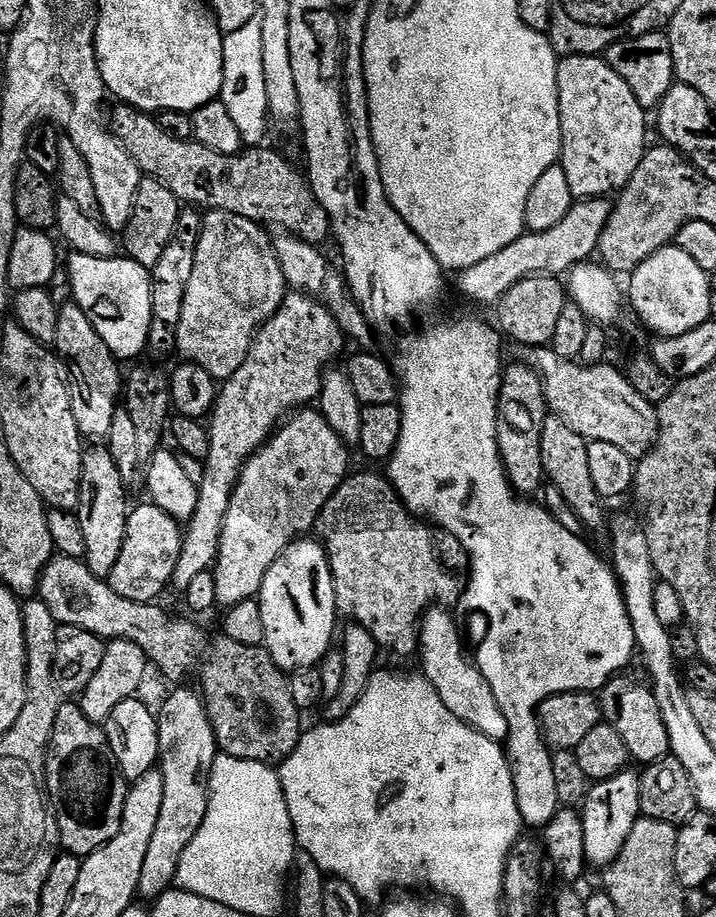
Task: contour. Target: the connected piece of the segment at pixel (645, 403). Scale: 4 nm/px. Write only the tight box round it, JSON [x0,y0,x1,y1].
[536,348,659,459]

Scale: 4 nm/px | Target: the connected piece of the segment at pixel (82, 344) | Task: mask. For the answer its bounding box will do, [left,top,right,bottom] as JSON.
[54,302,122,438]

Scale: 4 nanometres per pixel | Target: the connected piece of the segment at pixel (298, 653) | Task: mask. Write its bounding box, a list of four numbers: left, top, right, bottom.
[258,538,338,674]

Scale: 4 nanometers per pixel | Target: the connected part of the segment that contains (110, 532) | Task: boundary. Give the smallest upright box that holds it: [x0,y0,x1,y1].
[78,444,130,578]

